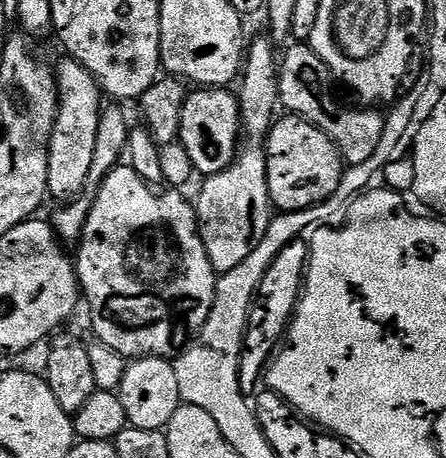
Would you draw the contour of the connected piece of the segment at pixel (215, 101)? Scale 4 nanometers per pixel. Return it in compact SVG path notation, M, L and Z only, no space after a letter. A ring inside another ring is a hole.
M203 87L192 92L181 111L178 144L185 147L195 173L208 178L225 171L235 159L241 141L239 98L227 87Z

